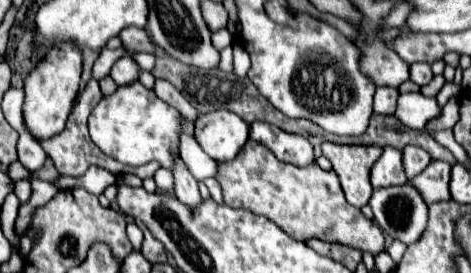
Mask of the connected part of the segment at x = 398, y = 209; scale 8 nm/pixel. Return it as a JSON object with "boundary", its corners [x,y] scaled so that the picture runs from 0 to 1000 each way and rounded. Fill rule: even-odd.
{"boundary":[[[870,674],[854,689],[807,689],[790,711],[786,762],[811,850],[858,894],[883,886],[904,835],[909,755],[896,747],[896,718]]]}

